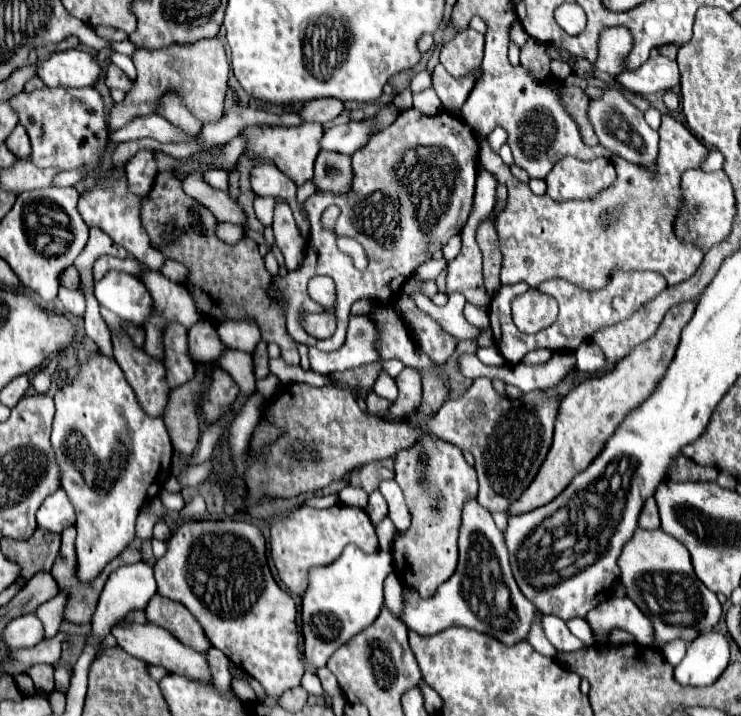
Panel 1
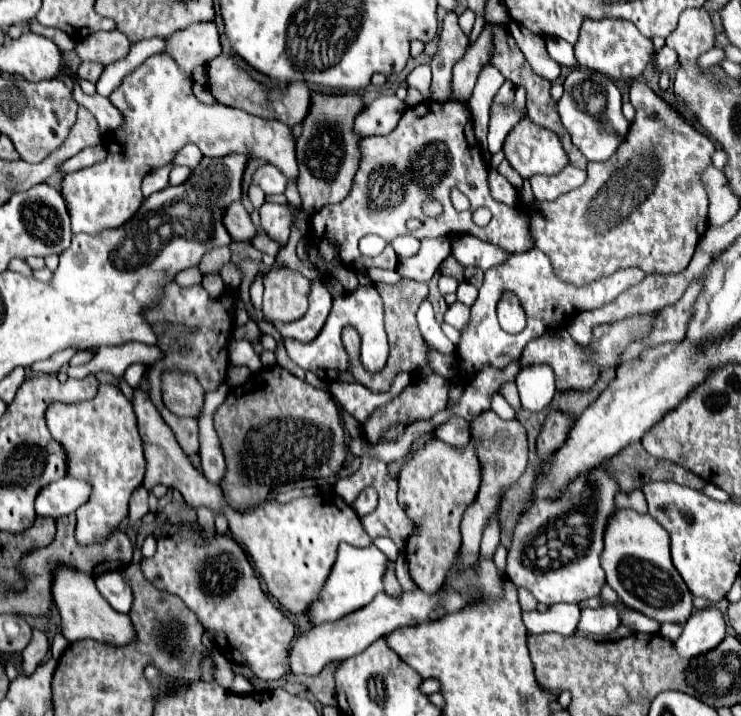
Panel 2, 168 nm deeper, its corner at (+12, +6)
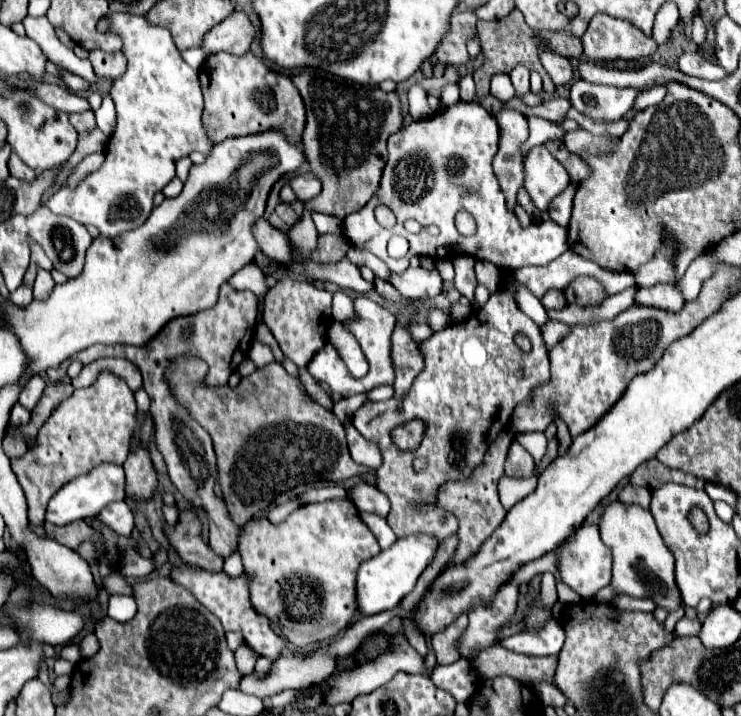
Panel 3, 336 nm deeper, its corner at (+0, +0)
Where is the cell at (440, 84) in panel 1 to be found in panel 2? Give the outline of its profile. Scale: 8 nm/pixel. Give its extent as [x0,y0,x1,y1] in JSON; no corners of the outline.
[452,23,492,100]

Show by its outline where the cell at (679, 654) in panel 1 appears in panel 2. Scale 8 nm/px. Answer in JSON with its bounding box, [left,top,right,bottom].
[659,623,683,642]

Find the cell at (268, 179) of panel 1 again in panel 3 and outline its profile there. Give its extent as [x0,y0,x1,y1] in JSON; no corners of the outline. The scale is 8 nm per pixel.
[290,172,320,202]

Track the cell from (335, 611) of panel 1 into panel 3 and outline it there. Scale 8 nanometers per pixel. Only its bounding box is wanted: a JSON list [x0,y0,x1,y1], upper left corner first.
[356,534,438,616]

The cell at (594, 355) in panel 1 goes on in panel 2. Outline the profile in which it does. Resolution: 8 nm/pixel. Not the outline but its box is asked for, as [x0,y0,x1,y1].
[622,274,704,362]

